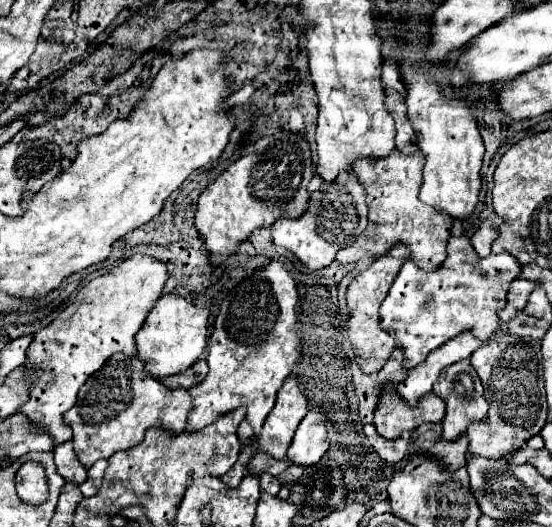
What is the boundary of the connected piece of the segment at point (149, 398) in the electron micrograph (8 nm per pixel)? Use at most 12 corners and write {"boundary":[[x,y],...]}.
{"boundary":[[115,354],[65,414],[75,454],[141,444],[181,432],[187,388],[165,388],[137,356]]}

